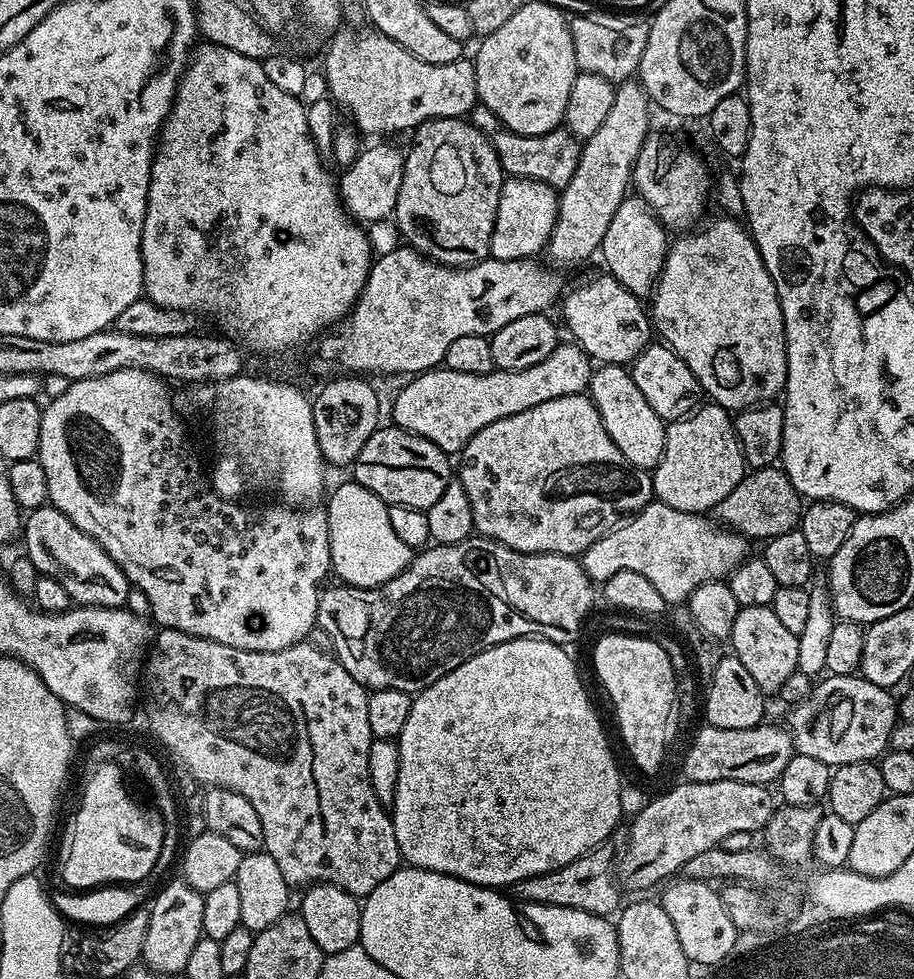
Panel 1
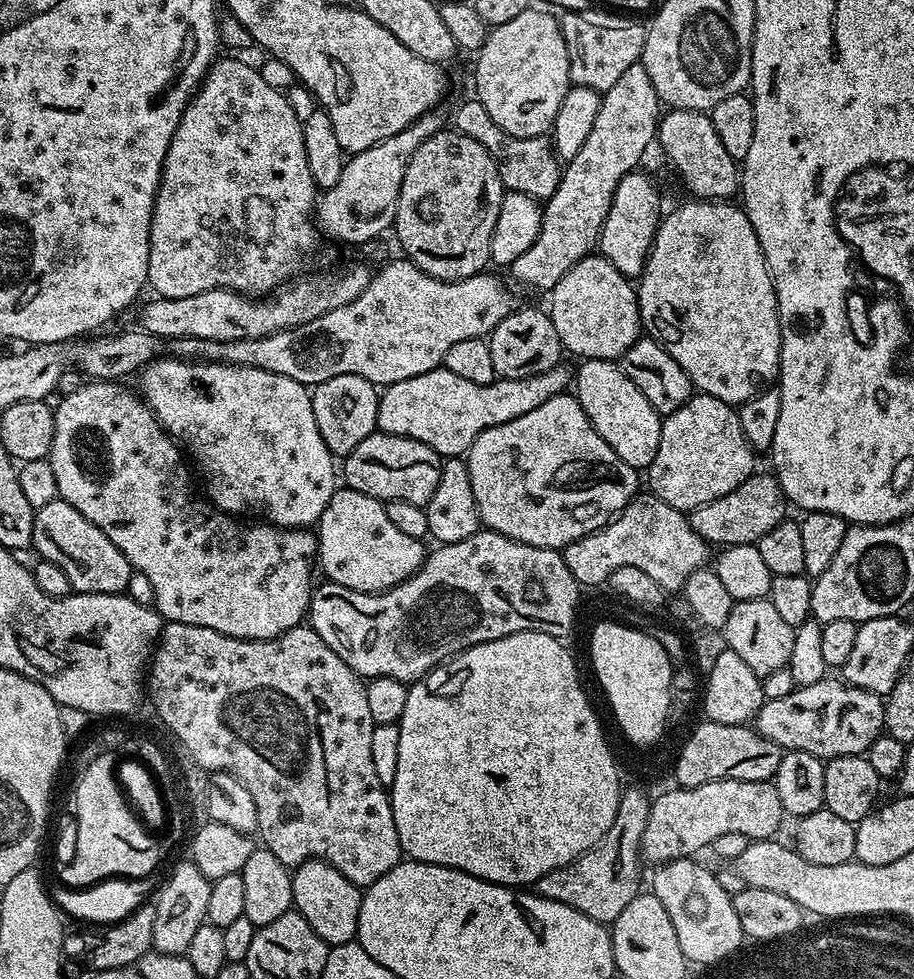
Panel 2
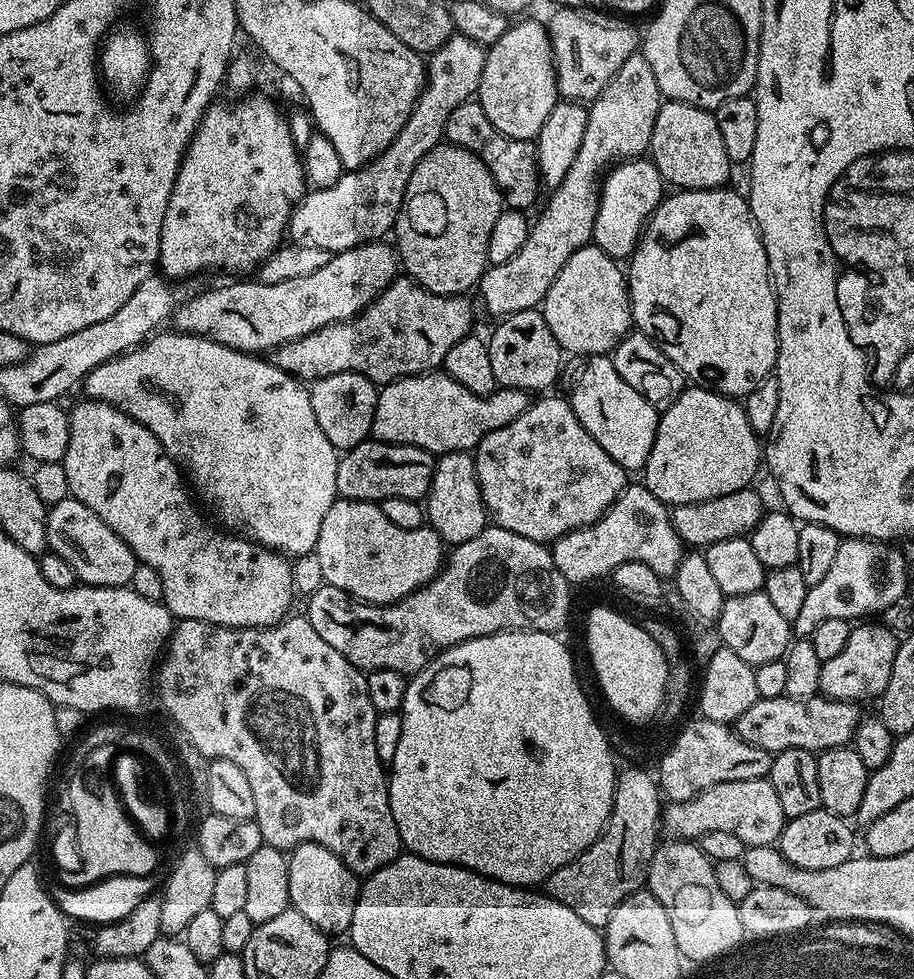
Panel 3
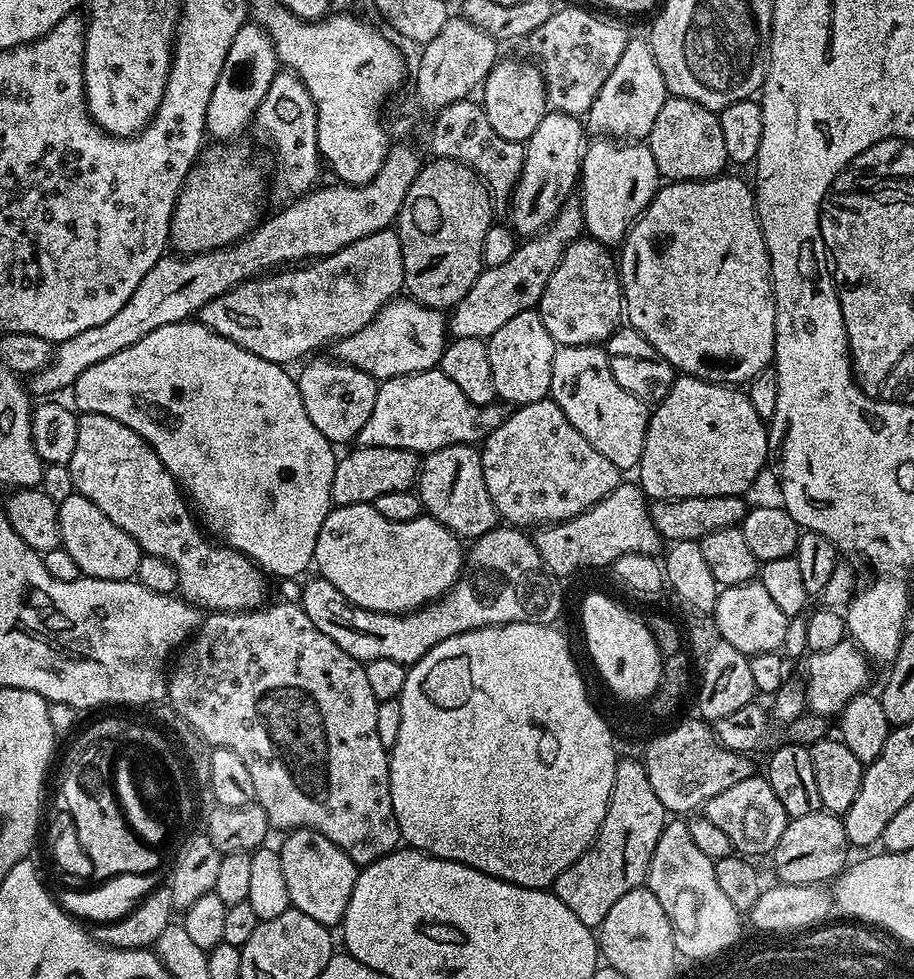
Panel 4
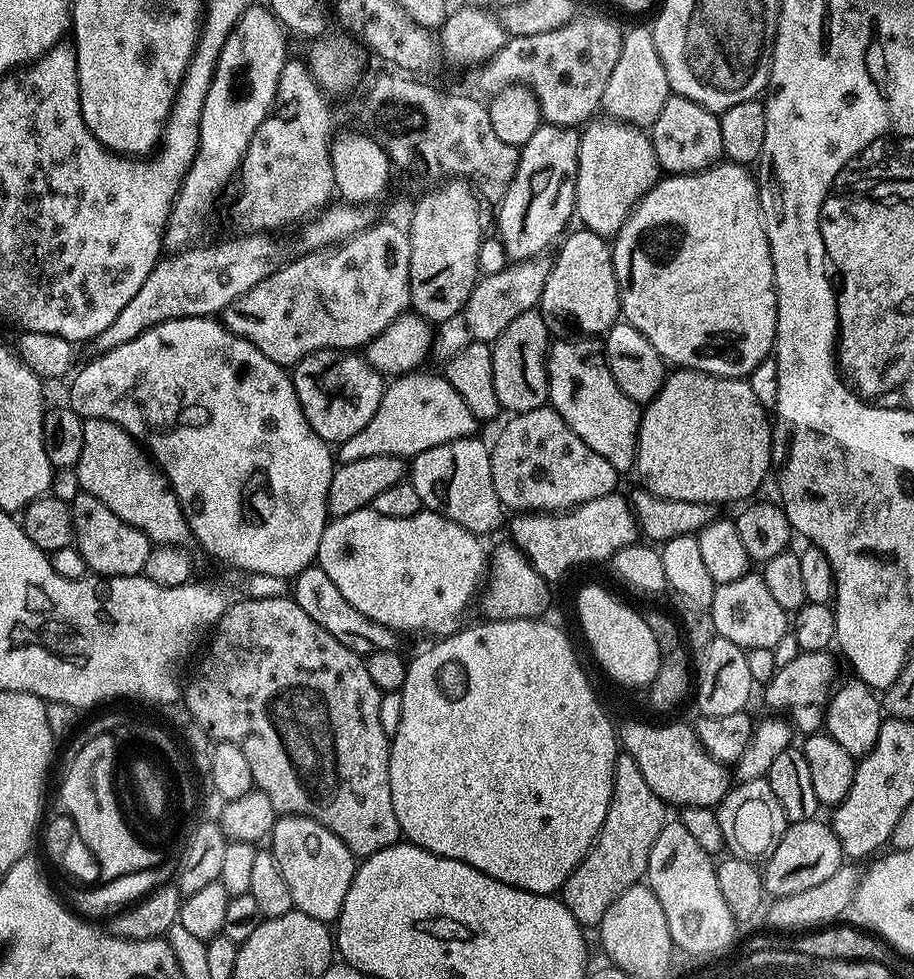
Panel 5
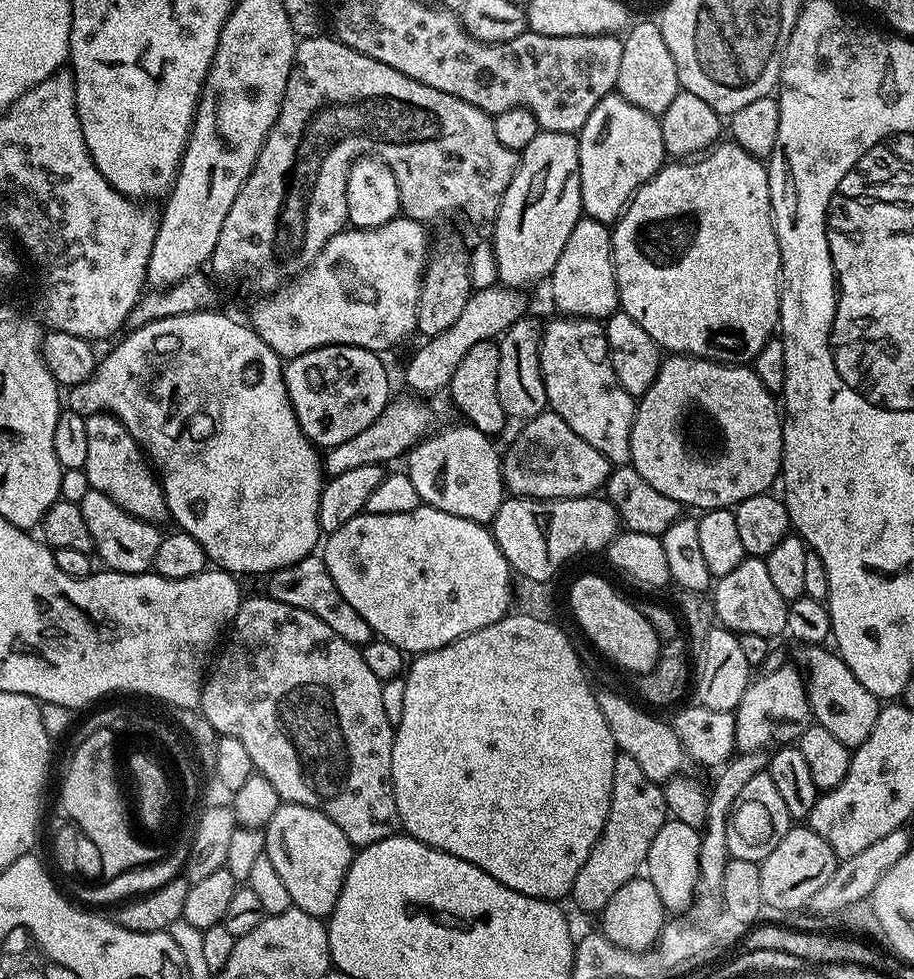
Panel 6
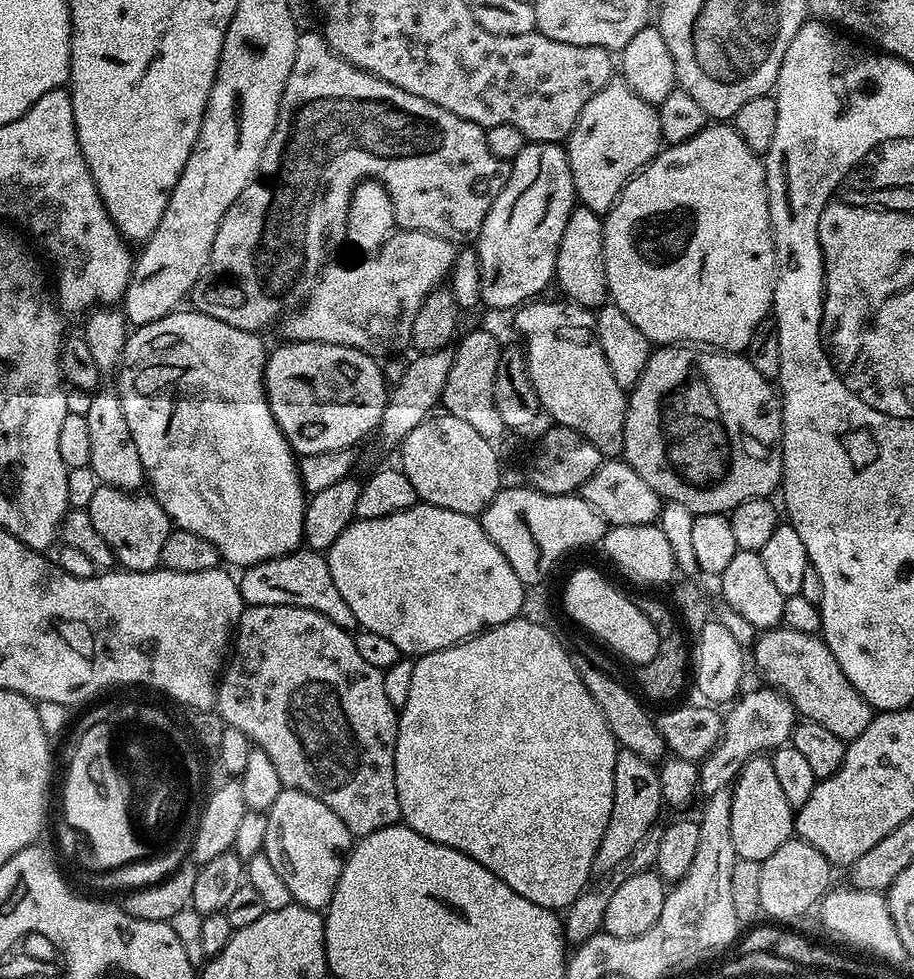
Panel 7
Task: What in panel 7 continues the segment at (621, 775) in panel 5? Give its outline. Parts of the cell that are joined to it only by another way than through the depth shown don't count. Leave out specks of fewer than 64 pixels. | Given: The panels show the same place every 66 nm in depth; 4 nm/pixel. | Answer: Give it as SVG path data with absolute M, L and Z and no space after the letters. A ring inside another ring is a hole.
M620 748L614 762L614 806L610 810L610 822L606 826L606 834L602 834L598 854L592 863L593 869L597 873L612 872L616 867L617 871L627 864L632 857L632 851L639 848L648 837L648 833L657 827L656 819L660 816L663 804L657 765L634 754L634 750Z

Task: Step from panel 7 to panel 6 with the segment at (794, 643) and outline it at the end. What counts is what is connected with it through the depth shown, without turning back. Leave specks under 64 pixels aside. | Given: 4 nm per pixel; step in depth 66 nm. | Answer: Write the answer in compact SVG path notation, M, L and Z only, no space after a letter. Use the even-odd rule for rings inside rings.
M808 646L798 661L803 675L806 677L806 691L810 716L815 723L826 726L838 742L842 742L849 750L855 750L870 738L870 730L874 730L874 722L878 722L882 704L876 699L858 678L846 666L846 662L835 651L824 646Z

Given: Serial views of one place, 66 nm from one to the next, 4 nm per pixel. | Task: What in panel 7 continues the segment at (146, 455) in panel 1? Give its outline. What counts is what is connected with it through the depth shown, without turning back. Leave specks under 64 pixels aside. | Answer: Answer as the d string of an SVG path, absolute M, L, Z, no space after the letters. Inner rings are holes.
M100 390L92 396L89 412L84 415L86 426L90 426L90 467L100 484L108 484L111 488L136 490L140 483L145 483L145 473L142 459L138 456L138 449L131 438L130 429L123 414L122 402L115 391Z

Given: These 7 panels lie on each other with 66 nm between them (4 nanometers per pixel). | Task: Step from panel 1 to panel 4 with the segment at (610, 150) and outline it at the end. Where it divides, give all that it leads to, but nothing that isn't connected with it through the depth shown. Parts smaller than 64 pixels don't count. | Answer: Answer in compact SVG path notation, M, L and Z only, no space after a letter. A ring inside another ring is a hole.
M631 37L626 49L622 50L622 58L618 58L618 66L610 70L610 78L602 82L602 90L598 90L598 98L594 98L594 106L590 106L586 113L587 131L596 132L592 134L600 138L615 138L621 142L643 141L654 126L658 110L669 97L662 70L658 70L658 62L654 62L651 45L645 39ZM566 202L560 207L551 224L535 238L528 238L517 247L516 253L502 266L485 267L470 290L460 299L450 316L450 332L455 338L487 338L494 330L506 326L514 314L531 312L537 307L546 290L550 274L558 266L568 244L581 239L584 215L579 203Z

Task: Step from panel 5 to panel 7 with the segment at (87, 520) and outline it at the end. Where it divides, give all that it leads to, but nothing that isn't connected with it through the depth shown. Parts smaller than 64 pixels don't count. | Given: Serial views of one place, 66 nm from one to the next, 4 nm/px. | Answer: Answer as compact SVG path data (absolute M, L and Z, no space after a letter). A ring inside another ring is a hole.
M100 484L87 507L90 522L94 522L94 530L98 530L98 534L102 534L106 546L110 546L110 550L114 550L114 558L121 569L130 572L155 572L160 564L162 546L171 534L174 525L167 511L151 495L136 495L140 494L133 494L123 488L111 488L108 484Z

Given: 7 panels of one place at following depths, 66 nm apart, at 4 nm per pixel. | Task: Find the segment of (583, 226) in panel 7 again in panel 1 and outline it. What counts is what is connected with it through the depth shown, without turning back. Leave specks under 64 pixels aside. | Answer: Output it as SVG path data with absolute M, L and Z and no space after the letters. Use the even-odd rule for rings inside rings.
M601 274L585 284L580 284L572 293L563 297L564 324L571 339L593 361L600 364L631 365L642 354L654 336L649 313L636 296L613 276Z

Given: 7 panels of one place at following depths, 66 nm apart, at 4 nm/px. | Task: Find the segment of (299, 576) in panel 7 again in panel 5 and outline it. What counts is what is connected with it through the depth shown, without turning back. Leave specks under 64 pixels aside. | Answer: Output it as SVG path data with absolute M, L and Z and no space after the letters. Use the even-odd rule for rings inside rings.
M319 566L302 569L294 577L294 584L296 584L296 593L294 593L296 604L302 606L302 610L306 610L306 614L310 614L310 618L314 618L314 622L318 622L318 626L330 630L330 634L334 634L334 638L338 638L338 642L342 642L342 646L361 654L397 647L397 633L366 618L366 614L358 614L358 610L354 610L354 606L350 606L350 602L346 602L346 598L342 598L338 586L334 586L334 582L330 582L330 578L326 578L326 574Z

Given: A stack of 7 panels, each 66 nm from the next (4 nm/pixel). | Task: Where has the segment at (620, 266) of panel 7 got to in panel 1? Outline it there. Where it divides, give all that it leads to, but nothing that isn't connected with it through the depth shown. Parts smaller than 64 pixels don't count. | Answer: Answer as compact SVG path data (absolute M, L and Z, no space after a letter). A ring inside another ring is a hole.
M721 219L712 220L709 224L701 223L695 230L685 231L683 234L677 235L680 236L677 240L675 237L671 241L668 253L664 258L660 276L656 279L656 286L650 293L650 301L652 300L652 308L650 304L650 319L655 335L668 347L676 351L678 358L682 358L682 362L686 362L686 366L690 366L690 370L694 370L694 374L701 386L704 387L705 393L715 403L729 410L743 410L757 407L765 402L775 401L784 391L784 383L788 377L784 319L782 318L782 306L778 298L778 290L762 262L758 246L752 240L752 233L748 231L747 227L739 219Z

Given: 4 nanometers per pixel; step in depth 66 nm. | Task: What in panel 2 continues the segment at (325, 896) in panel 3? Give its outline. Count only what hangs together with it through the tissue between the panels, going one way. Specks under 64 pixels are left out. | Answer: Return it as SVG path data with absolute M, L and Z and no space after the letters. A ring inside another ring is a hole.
M314 860L301 864L292 872L292 902L295 911L310 922L314 934L322 938L328 945L351 944L356 940L358 930L358 914L362 889L350 878L343 876L334 866L322 860Z

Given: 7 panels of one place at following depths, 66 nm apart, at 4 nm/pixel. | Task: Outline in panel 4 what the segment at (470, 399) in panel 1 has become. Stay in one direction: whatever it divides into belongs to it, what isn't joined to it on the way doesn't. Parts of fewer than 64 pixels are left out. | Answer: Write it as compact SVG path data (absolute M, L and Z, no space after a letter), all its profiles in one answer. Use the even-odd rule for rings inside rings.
M439 367L409 376L395 376L377 387L374 410L366 418L366 426L358 430L355 443L361 448L390 446L405 448L417 454L427 454L455 444L479 445L498 426L506 415L503 403L475 404L458 390Z

